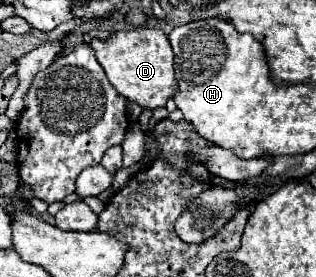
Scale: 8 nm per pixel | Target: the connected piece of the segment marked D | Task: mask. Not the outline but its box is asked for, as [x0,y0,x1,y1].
[91,27,177,109]

